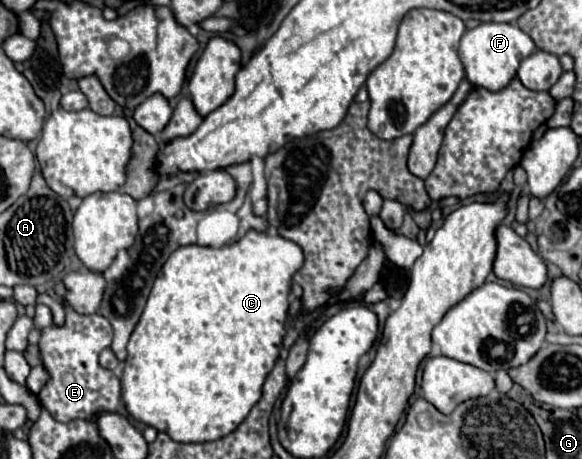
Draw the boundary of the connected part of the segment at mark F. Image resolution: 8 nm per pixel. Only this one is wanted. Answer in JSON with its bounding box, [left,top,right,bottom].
[459,23,535,91]

